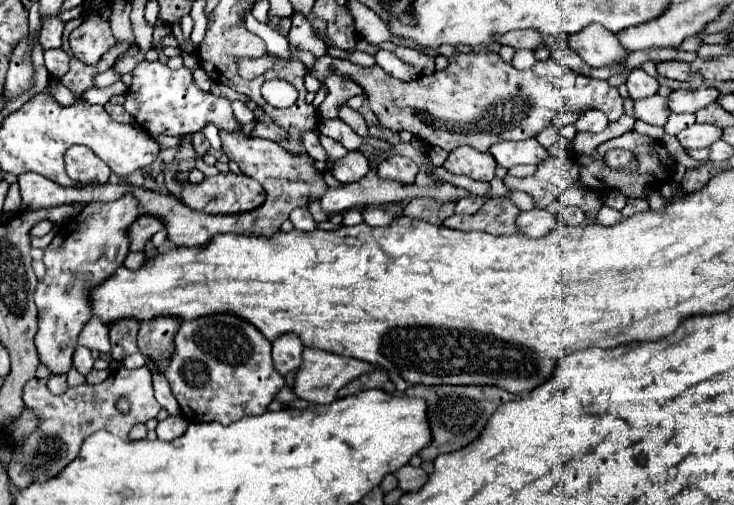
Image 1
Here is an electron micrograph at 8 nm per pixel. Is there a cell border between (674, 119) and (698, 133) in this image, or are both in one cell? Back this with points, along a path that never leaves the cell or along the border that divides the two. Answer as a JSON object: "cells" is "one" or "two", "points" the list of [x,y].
{"cells":"two","points":[[676,136],[677,134],[679,134],[679,132],[681,132],[681,130],[684,130],[685,128],[688,128],[689,126],[692,126],[696,123]]}

